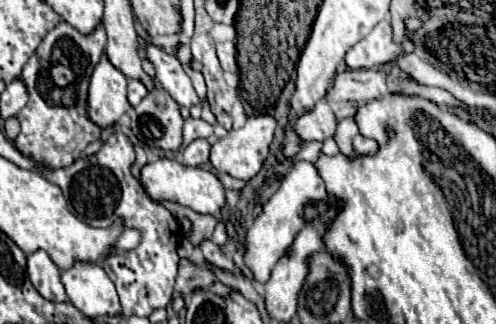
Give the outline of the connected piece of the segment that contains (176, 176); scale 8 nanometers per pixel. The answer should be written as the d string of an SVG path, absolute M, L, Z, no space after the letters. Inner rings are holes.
M159 158L157 162L149 162L141 170L141 182L145 186L145 192L153 200L171 200L171 202L187 206L199 214L215 216L225 206L227 188L221 184L221 180L213 172L203 170L203 168L191 168L191 166L185 166L177 160Z

